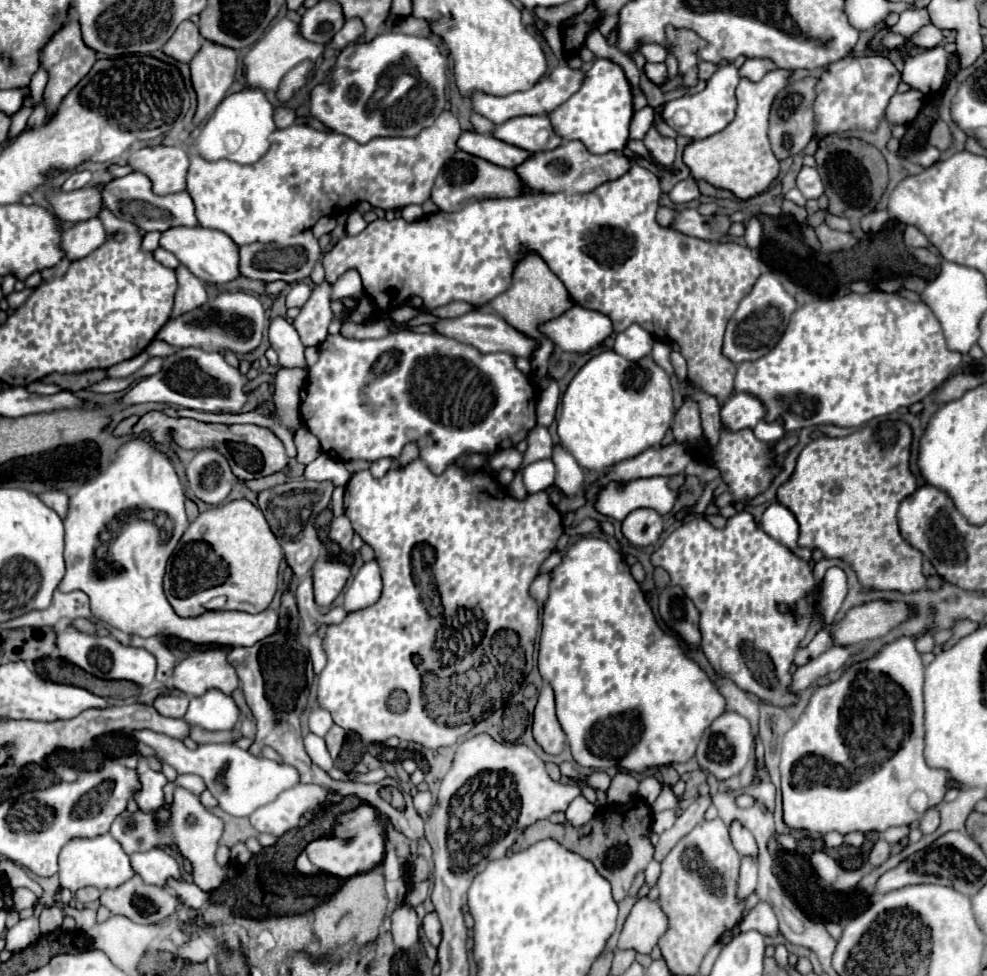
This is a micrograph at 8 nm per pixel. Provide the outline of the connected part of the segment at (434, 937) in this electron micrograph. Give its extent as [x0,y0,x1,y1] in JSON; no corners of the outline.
[422,912,442,948]

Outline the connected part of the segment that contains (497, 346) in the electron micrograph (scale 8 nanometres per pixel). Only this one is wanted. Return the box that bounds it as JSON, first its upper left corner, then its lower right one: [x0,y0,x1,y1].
[430,312,538,360]

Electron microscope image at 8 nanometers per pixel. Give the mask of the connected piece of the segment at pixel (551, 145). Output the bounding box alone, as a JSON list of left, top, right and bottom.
[492,116,562,152]

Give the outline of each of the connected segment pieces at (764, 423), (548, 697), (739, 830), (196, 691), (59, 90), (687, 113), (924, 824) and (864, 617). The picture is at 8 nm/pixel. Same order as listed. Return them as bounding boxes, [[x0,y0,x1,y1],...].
[[754,420,786,442],[534,684,566,754],[730,822,758,858],[166,648,240,696],[42,20,96,120],[662,64,740,140],[920,806,940,834],[830,602,910,646]]

